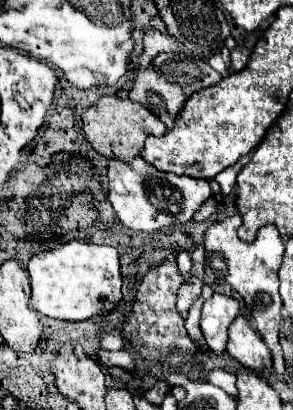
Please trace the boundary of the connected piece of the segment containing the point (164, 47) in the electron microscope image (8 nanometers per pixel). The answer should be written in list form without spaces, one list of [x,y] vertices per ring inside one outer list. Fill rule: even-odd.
[[[148,29],[144,33],[144,51],[140,55],[140,67],[148,67],[156,55],[160,53],[170,53],[170,51],[178,51],[178,45],[166,37],[164,33],[156,31],[156,29]]]

